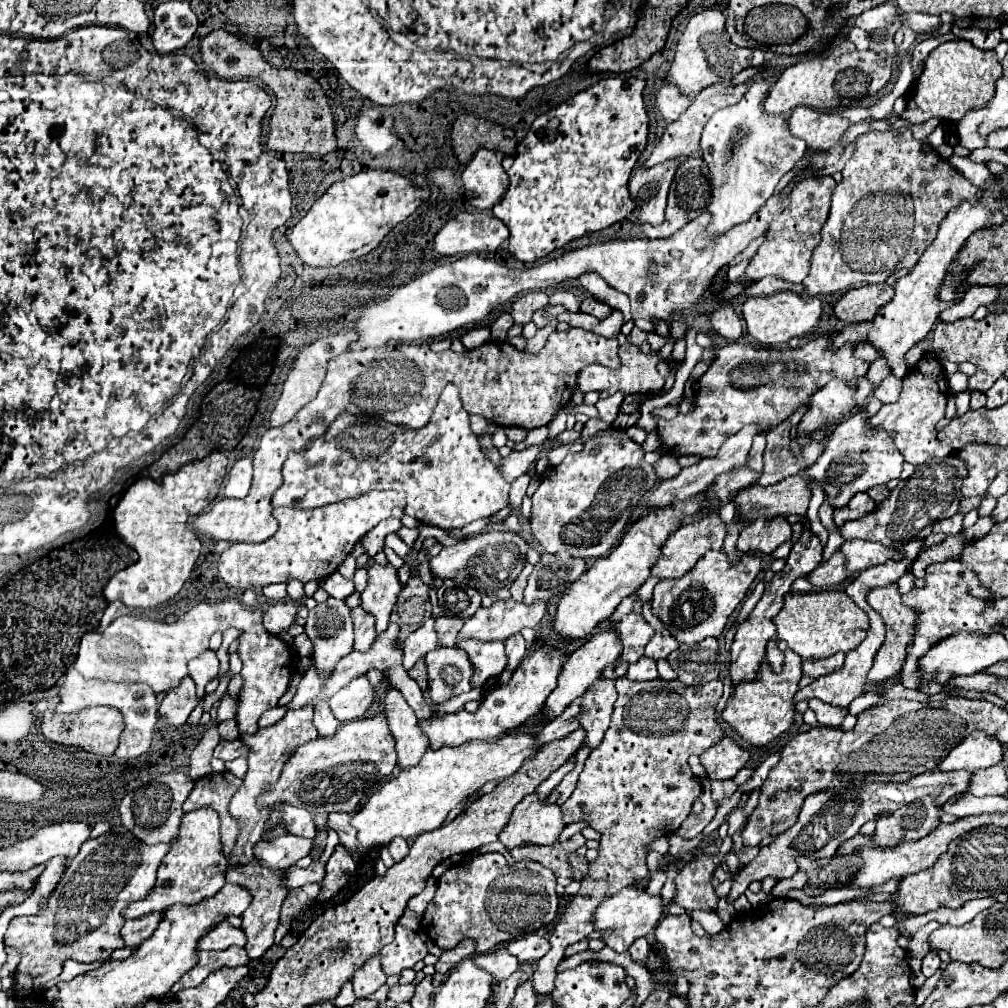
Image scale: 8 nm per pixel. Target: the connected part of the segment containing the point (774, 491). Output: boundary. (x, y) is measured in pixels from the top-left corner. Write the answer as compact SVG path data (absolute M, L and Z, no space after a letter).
M800 474L788 476L772 486L750 486L738 492L734 498L742 520L756 520L760 516L804 516L812 498L808 482Z

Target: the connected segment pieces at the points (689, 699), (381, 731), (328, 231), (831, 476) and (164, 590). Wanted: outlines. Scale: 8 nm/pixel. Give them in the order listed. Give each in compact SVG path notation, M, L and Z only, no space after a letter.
M618 678L616 690L618 700L610 728L602 744L590 752L576 790L562 806L568 824L584 820L602 834L602 840L598 860L590 862L590 872L582 878L580 892L560 916L550 936L552 950L540 958L538 972L534 972L534 990L542 994L554 990L556 966L566 946L594 932L596 908L636 878L648 876L648 846L658 836L674 834L690 814L694 800L702 794L700 780L692 774L688 758L702 754L724 736L724 728L716 720L716 705L723 695L720 679L684 686L678 680L662 678L650 682Z
M384 710L372 718L360 718L360 720L346 722L344 726L340 726L336 730L334 736L316 738L316 740L300 746L296 750L296 754L286 762L286 766L280 774L280 780L260 798L260 804L272 806L276 800L284 800L288 804L302 806L302 808L310 810L312 814L318 814L318 812L354 814L358 810L358 806L362 804L362 800L372 796L372 792L382 784L382 778L388 780L394 774L396 764L398 762L396 762L396 752L394 752L394 736L388 726L388 716Z
M368 170L354 174L346 180L334 182L306 212L306 216L286 232L286 238L290 240L294 252L298 258L308 266L338 266L344 260L352 260L358 256L368 254L374 250L382 238L402 220L406 220L426 198L430 196L430 190L422 190L412 186L404 176L398 176L394 172L382 172L382 170Z
M858 410L844 422L840 422L834 432L830 434L826 442L826 450L820 454L820 458L806 470L808 476L816 478L820 486L826 490L826 500L830 506L840 508L840 504L848 504L848 500L856 492L866 492L872 486L886 484L892 478L898 478L902 472L904 458L894 446L894 440L888 436L888 432L880 428L866 430L868 416L864 410Z
M212 452L202 460L186 464L176 474L164 476L160 482L140 478L120 494L110 512L114 530L124 544L138 552L140 558L106 584L102 594L108 602L120 600L130 608L156 608L180 592L200 554L200 540L188 530L188 520L200 514L218 496L226 466L226 454Z

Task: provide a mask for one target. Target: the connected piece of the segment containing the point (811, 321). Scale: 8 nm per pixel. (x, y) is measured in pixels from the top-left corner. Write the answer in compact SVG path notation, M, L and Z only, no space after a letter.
M776 292L772 296L750 296L742 306L742 318L746 320L746 330L758 342L766 346L786 344L790 338L802 338L808 334L822 316L822 302L814 296L808 298L806 294L796 292Z

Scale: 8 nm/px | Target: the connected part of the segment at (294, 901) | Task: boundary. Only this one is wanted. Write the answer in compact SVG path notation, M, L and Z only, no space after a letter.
M320 882L304 884L300 888L290 890L288 896L286 896L286 900L284 900L284 904L282 904L280 922L292 922L302 910L306 910L308 906L312 906L312 902L320 894L320 890L322 890L322 884Z

